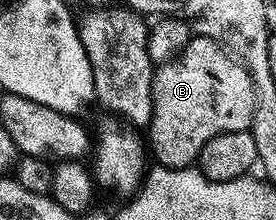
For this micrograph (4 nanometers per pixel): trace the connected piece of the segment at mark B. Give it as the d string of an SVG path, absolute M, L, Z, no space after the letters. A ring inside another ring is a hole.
M193 36L182 52L169 61L159 62L152 74L152 118L146 126L146 145L151 156L152 153L156 156L155 164L164 165L168 169L195 166L199 162L202 147L206 147L214 135L251 130L255 102L252 80L243 65L217 41Z

